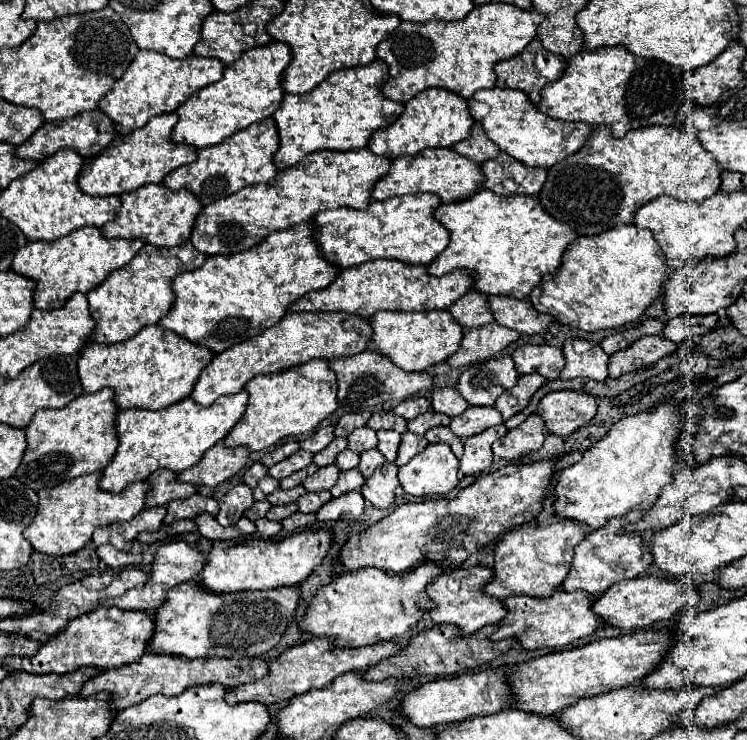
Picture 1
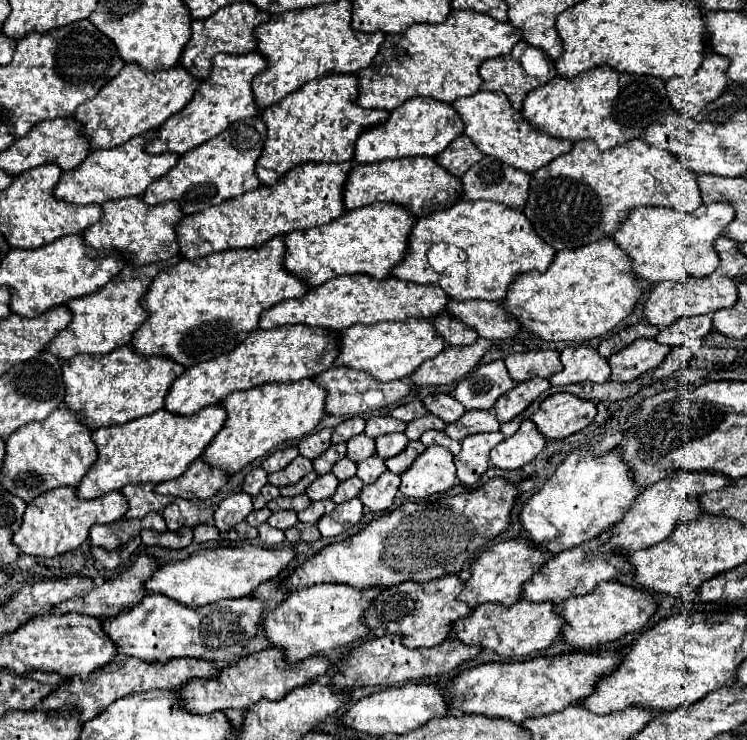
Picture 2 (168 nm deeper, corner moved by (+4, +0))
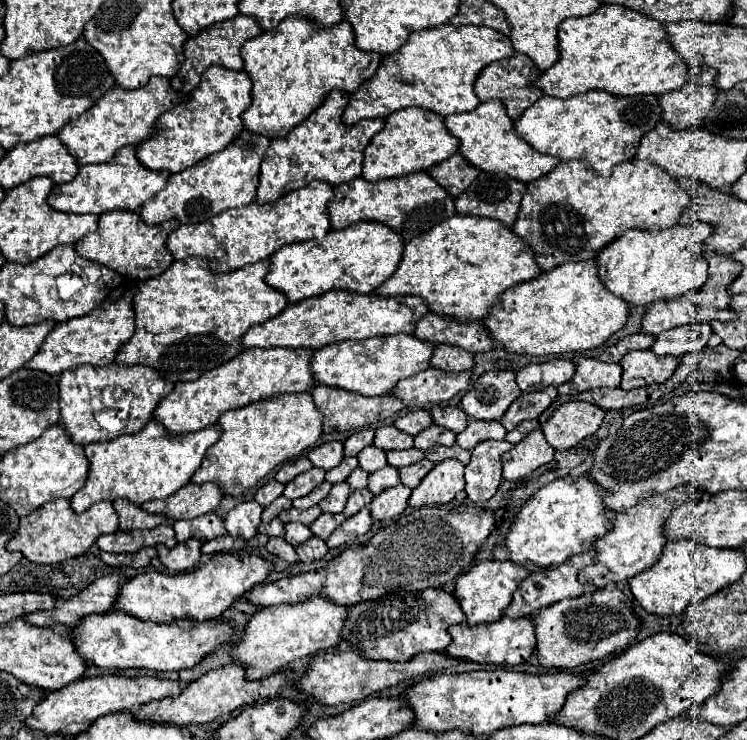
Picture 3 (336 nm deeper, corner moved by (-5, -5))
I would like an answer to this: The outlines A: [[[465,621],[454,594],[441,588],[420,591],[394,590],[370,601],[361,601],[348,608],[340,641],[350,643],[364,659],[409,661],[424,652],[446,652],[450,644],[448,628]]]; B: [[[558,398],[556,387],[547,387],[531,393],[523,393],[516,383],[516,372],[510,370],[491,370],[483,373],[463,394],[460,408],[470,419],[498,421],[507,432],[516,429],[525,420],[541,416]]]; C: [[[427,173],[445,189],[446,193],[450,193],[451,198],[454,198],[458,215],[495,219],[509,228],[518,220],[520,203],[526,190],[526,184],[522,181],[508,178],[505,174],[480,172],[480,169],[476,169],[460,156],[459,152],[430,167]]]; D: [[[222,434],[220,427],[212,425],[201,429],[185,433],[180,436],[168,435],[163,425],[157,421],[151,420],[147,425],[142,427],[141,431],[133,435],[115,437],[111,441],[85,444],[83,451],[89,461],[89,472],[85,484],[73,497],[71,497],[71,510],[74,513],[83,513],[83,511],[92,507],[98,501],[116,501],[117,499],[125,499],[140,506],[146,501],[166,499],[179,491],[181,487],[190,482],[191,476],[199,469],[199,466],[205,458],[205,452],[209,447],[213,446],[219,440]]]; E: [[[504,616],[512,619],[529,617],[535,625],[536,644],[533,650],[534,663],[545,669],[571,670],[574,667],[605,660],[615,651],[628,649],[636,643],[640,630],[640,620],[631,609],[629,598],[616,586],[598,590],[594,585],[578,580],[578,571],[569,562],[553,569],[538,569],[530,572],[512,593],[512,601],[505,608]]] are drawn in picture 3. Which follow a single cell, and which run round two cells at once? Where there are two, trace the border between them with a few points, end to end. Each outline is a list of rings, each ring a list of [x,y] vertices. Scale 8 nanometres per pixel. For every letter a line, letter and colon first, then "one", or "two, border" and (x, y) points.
A: one
B: two, border (521, 391), (500, 417), (500, 420)
C: two, border (479, 171), (468, 187), (454, 198)
D: one
E: two, border (597, 590), (562, 598), (541, 608), (531, 617)

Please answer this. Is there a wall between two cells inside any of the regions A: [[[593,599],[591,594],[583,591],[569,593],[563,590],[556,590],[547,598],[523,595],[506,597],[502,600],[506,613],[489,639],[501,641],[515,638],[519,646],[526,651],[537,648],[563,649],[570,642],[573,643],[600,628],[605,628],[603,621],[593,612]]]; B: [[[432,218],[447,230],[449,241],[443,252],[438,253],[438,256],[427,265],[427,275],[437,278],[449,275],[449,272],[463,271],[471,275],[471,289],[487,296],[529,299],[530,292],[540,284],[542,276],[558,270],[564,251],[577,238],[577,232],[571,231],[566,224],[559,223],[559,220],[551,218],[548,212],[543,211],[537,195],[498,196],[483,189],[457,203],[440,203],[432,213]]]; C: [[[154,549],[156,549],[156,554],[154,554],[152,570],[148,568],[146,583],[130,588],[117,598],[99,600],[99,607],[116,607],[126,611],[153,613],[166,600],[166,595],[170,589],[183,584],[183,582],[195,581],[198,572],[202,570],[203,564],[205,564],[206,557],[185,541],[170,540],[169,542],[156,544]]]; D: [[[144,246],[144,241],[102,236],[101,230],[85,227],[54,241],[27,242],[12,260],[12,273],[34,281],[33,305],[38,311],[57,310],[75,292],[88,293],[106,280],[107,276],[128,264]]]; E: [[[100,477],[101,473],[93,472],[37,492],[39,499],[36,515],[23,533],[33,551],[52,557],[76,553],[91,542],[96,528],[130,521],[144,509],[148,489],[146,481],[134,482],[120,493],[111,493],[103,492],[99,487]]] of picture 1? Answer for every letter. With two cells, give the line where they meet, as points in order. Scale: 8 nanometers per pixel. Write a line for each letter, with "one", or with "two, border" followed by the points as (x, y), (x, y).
A: one
B: one
C: one
D: one
E: one

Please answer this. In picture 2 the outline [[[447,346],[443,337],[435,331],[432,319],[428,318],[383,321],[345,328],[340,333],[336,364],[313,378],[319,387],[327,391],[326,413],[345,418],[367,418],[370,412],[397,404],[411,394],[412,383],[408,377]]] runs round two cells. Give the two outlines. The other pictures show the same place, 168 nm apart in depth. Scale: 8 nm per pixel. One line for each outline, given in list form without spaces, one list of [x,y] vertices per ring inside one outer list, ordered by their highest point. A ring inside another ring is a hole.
[[[410,318],[361,324],[341,331],[336,364],[355,371],[364,371],[371,378],[383,383],[398,379],[408,380],[426,360],[438,356],[447,346],[443,337],[435,331],[432,319]]]
[[[335,364],[332,368],[314,376],[313,379],[316,384],[319,384],[319,387],[327,391],[326,413],[345,418],[354,416],[367,418],[370,412],[392,406],[406,396],[408,397],[412,387],[410,380],[398,379],[383,383],[371,378],[364,371],[355,371],[355,369],[340,366],[340,364]]]

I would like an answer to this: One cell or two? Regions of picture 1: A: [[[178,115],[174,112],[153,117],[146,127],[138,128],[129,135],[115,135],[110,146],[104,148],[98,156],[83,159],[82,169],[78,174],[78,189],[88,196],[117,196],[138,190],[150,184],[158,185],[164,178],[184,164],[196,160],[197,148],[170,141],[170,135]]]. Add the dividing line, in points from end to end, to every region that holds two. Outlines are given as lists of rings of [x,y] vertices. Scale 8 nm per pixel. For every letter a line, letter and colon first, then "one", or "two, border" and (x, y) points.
A: one

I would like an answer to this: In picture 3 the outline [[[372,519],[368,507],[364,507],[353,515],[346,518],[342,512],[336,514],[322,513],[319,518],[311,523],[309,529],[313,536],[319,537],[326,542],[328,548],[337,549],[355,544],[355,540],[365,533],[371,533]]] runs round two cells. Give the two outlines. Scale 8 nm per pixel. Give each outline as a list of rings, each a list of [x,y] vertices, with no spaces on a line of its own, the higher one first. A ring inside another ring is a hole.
[[[364,507],[353,515],[353,517],[346,518],[346,521],[342,525],[335,529],[331,537],[327,539],[327,546],[331,549],[337,549],[344,546],[350,546],[355,544],[355,540],[365,533],[371,533],[371,526],[375,520],[372,519],[371,513],[368,507]]]
[[[342,512],[336,514],[322,513],[314,523],[311,523],[309,529],[313,533],[313,536],[327,542],[327,539],[331,537],[335,529],[338,529],[345,521],[346,517]]]

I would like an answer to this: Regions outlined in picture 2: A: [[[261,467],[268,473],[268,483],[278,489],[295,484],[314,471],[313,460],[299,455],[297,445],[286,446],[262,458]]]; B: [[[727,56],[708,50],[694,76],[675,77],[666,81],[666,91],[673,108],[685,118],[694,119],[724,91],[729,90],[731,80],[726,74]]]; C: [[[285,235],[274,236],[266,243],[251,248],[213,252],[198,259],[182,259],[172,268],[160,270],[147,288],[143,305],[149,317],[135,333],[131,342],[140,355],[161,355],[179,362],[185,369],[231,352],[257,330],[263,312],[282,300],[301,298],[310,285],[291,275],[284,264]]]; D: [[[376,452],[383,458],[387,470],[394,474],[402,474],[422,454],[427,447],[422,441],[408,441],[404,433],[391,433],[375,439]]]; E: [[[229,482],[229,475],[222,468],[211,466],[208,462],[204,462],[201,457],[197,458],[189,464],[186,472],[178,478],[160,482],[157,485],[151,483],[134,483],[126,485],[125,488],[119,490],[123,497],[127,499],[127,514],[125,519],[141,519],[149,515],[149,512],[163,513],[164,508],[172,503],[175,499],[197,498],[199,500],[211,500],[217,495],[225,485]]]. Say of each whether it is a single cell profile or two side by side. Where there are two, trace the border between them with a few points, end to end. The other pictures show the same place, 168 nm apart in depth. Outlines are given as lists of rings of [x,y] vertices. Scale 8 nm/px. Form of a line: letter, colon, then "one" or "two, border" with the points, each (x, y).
A: two, border (298, 455), (280, 469), (268, 473)
B: one
C: one
D: two, border (408, 441), (398, 453), (384, 460)
E: two, border (155, 485), (153, 489), (158, 494), (171, 494), (175, 498)

